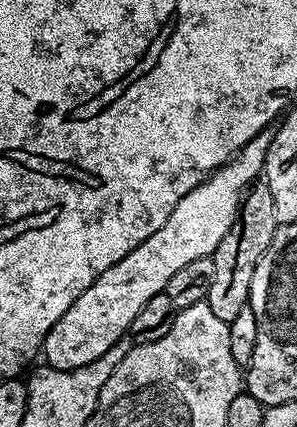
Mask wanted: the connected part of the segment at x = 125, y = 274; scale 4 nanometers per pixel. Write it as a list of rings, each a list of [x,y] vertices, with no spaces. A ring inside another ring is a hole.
[[[270,134],[253,137],[253,141],[246,143],[222,167],[215,168],[188,195],[181,197],[173,213],[169,213],[169,221],[165,221],[153,237],[137,245],[137,249],[117,261],[117,265],[105,269],[105,273],[69,305],[65,317],[47,334],[42,350],[42,354],[47,355],[46,366],[70,371],[101,357],[101,353],[130,332],[133,317],[141,313],[141,305],[145,305],[149,297],[164,294],[169,277],[173,277],[177,269],[185,269],[189,261],[214,256],[217,245],[221,245],[225,233],[235,224],[245,192],[264,174],[270,145]]]

